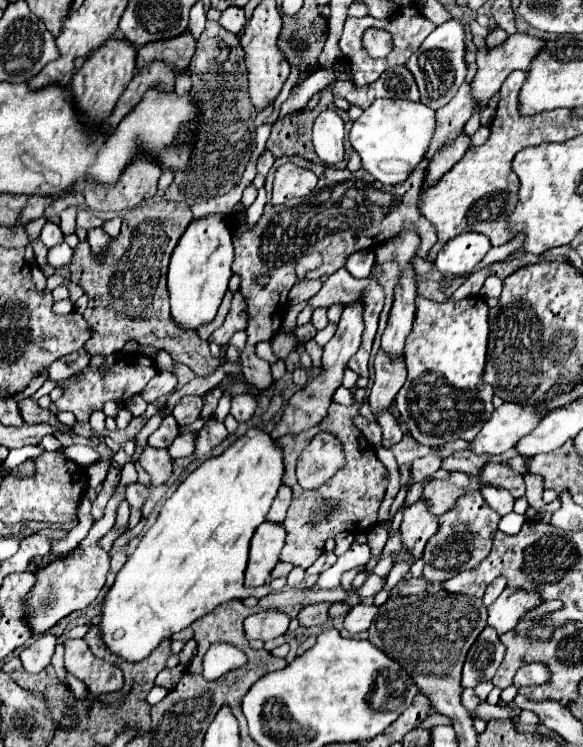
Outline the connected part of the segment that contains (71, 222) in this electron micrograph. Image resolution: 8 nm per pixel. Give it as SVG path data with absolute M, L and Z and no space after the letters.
M70 206L70 208L66 208L66 210L60 214L60 218L62 218L60 228L62 228L64 234L72 234L72 232L74 232L74 226L76 226L76 212L78 212L78 208L76 208L76 206Z

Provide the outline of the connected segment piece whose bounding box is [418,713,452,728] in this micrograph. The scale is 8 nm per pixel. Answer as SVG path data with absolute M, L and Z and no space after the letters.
M440 713L434 714L434 716L430 716L430 718L426 718L424 722L420 722L420 726L418 728L432 728L432 726L438 725L452 725L450 718L444 716Z

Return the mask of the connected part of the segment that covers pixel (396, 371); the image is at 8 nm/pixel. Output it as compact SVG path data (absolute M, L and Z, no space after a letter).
M382 350L374 358L374 386L368 394L368 404L376 416L382 410L388 410L406 380L404 360L386 360Z

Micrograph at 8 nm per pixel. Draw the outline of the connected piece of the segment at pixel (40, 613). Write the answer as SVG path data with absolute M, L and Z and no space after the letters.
M134 464L122 466L120 484L118 484L116 492L112 494L112 498L108 500L108 506L104 510L104 516L94 522L94 526L90 528L88 536L78 544L76 552L70 554L70 556L64 556L64 558L58 558L54 562L50 562L48 566L44 566L42 570L38 570L34 574L36 576L36 582L34 582L32 590L26 596L26 624L30 626L30 632L34 636L44 634L48 628L52 628L58 620L62 620L64 616L72 614L74 610L86 608L90 602L96 600L96 596L104 588L106 574L108 574L108 568L110 568L110 556L108 556L108 552L104 552L100 548L100 540L114 526L114 522L116 522L116 510L118 510L120 502L126 498L124 496L126 486L132 484L132 482L136 482L136 478L138 478L138 474L136 474Z

